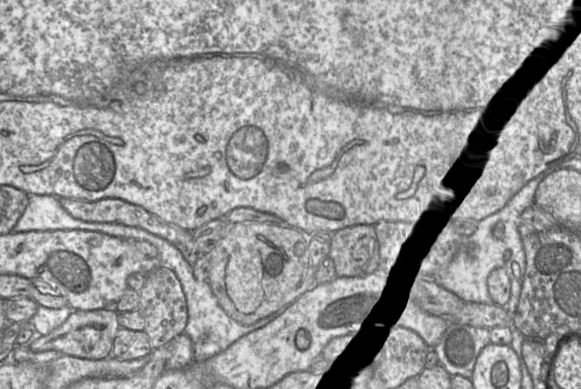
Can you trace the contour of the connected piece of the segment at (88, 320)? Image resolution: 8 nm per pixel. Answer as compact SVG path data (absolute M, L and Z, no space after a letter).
M113 308L93 311L73 310L61 326L47 336L34 337L28 346L32 352L54 350L76 358L102 360L112 356L113 342L119 329L118 313Z

